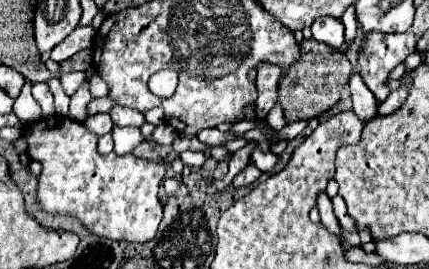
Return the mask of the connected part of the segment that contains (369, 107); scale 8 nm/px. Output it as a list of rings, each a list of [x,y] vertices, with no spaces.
[[[354,73],[354,75],[350,77],[348,87],[350,87],[352,103],[354,103],[352,111],[356,113],[356,117],[358,117],[360,121],[364,121],[364,123],[370,121],[372,117],[376,117],[376,115],[378,115],[378,101],[376,101],[376,97],[372,95],[372,91],[362,83],[362,77],[360,77],[358,73]]]

